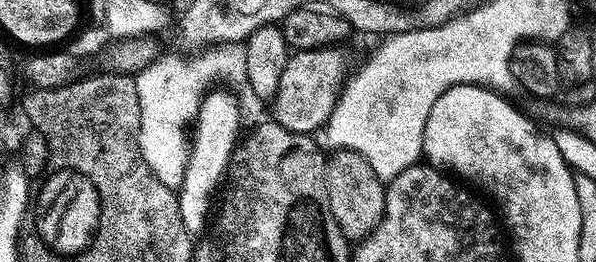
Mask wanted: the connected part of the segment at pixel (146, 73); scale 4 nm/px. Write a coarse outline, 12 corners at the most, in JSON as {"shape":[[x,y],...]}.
{"shape":[[244,56],[151,62],[134,76],[149,171],[178,190],[212,85]]}

